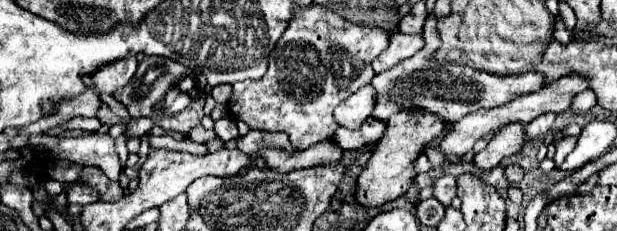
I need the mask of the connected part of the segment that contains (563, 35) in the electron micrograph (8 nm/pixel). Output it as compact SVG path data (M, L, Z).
M556 18L556 30L554 30L554 38L560 44L570 44L572 42L572 32L568 32L562 24L562 18Z

